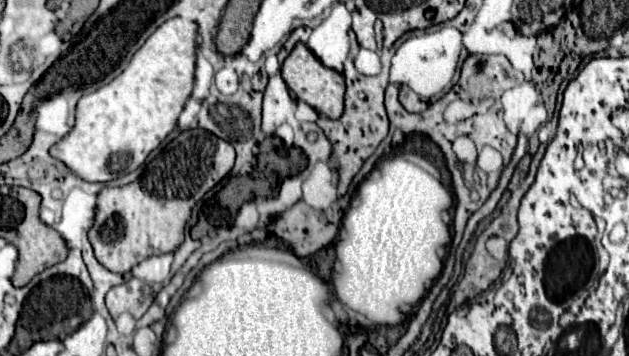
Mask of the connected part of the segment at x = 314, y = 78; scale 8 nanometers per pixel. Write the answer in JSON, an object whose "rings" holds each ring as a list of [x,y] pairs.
{"rings":[[[298,43],[292,53],[282,63],[282,79],[288,85],[290,91],[296,93],[296,97],[304,103],[308,103],[312,109],[316,109],[320,115],[326,115],[330,119],[338,119],[344,111],[344,77],[342,73],[324,67],[314,53],[304,43]]]}

